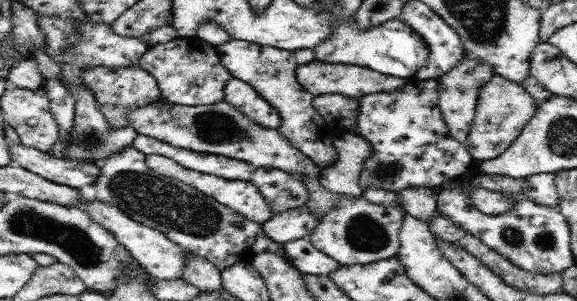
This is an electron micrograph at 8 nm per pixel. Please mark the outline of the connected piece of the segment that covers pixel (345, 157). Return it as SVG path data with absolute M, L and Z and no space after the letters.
M345 132L332 142L339 161L332 167L322 168L318 177L320 186L331 195L361 197L361 175L371 157L375 157L375 146L357 132Z

